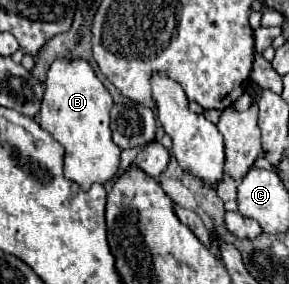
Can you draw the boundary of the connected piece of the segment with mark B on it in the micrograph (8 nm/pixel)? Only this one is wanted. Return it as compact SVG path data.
M57 59L45 81L45 97L39 111L39 125L51 133L51 137L65 147L65 177L75 181L83 191L91 185L107 185L117 177L121 149L111 141L109 111L113 99L105 85L97 79L87 61Z

